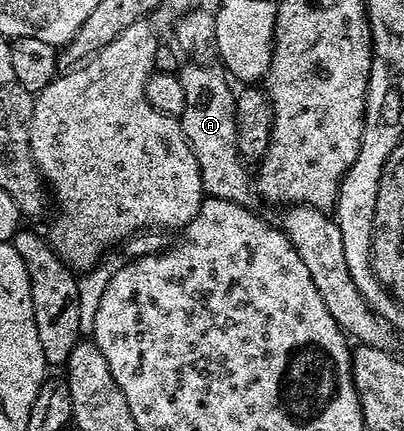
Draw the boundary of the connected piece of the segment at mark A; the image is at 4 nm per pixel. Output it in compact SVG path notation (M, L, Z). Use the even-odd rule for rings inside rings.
M184 63L177 73L181 90L185 90L185 110L181 117L183 133L193 150L193 158L197 158L204 193L210 198L221 198L225 202L254 209L257 184L252 173L251 176L247 173L243 165L246 164L244 157L239 154L239 126L235 122L236 93L233 88L231 92L232 81L228 73L212 64Z

